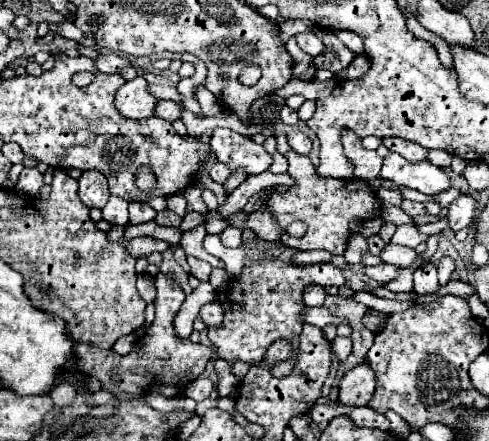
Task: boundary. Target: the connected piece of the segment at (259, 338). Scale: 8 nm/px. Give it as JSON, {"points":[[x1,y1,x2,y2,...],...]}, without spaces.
{"points":[[261,258,243,266,237,280,231,280,227,286,215,292,215,300,223,306,223,322,217,328,209,328,209,340,215,346,215,352,227,362,245,362,249,366,259,366,265,360,267,348,275,340,287,340,297,352,297,340,303,328,303,290,309,284,343,286,345,276,333,264,311,264,295,266,279,258]]}

